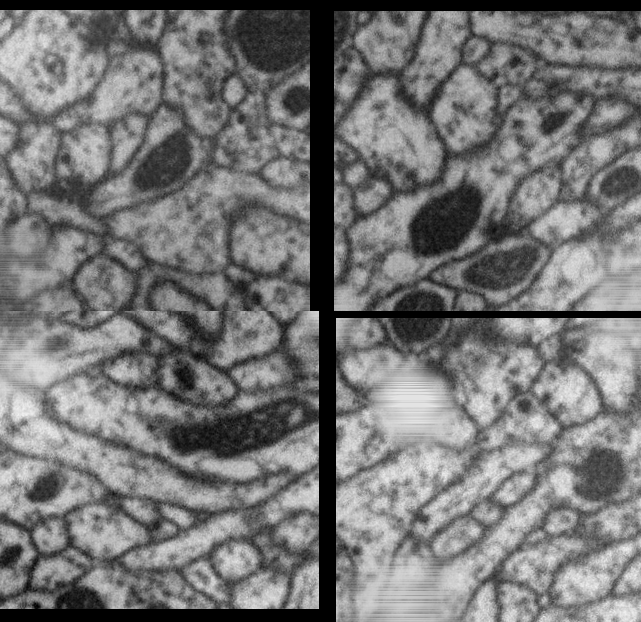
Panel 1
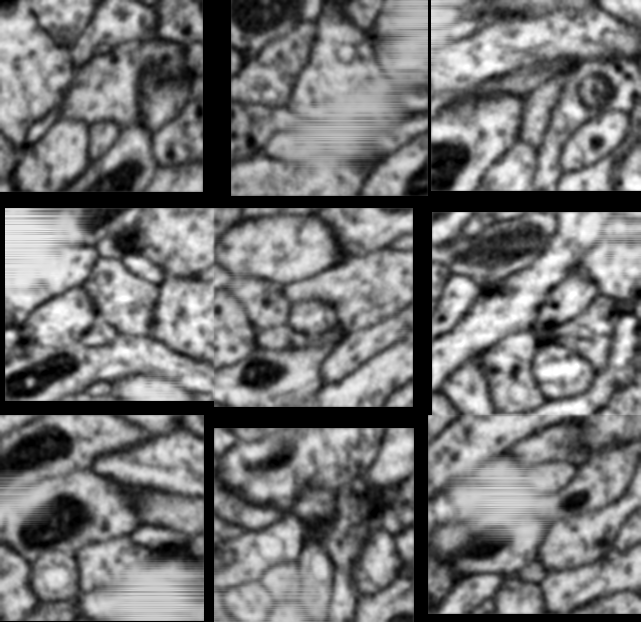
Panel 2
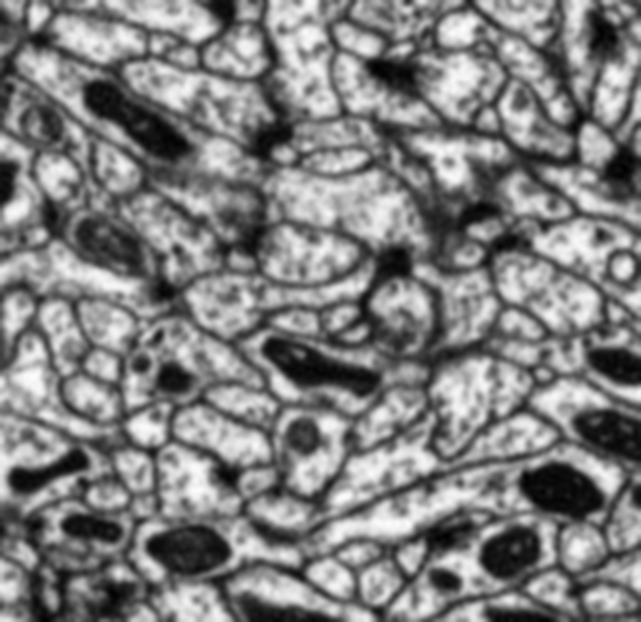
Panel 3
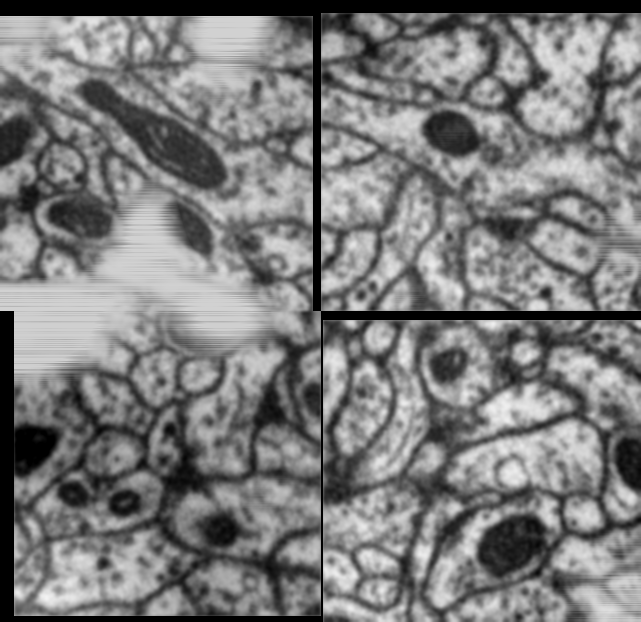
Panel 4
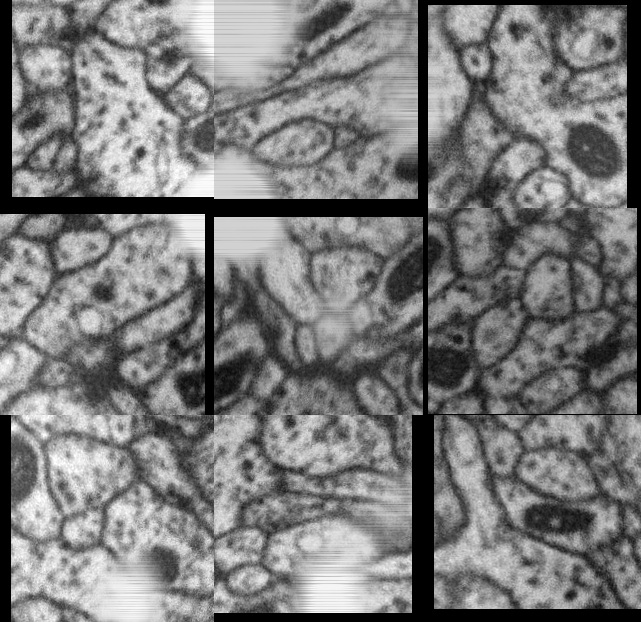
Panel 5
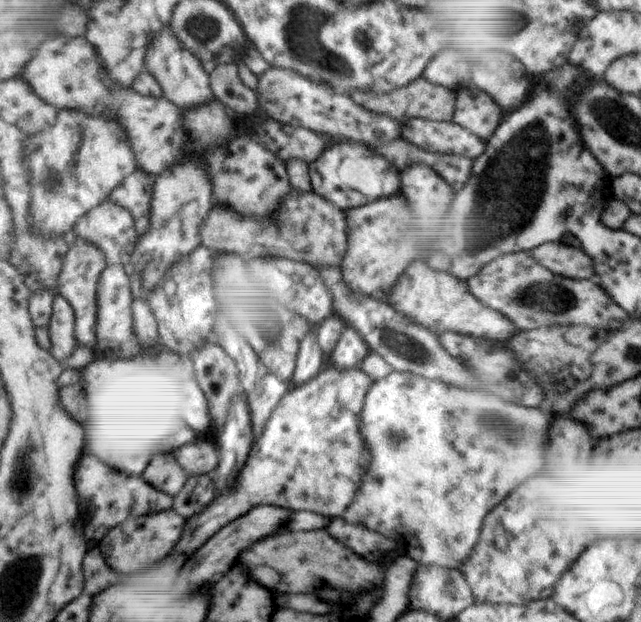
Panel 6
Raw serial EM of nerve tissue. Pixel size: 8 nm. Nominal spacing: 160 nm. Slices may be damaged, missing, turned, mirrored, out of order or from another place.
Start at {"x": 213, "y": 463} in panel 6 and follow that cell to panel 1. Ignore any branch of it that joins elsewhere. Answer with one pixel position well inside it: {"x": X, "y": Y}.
{"x": 452, "y": 427}

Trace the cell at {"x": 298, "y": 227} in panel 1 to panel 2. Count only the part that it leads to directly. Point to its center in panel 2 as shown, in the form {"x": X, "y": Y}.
{"x": 292, "y": 250}

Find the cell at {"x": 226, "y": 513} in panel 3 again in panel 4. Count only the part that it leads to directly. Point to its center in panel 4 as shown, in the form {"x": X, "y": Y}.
{"x": 217, "y": 432}

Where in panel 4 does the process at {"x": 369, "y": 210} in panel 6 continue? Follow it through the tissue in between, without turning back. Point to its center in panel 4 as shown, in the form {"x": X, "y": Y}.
{"x": 358, "y": 248}

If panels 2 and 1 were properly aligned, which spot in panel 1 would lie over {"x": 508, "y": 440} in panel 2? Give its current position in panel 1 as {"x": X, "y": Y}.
{"x": 522, "y": 470}

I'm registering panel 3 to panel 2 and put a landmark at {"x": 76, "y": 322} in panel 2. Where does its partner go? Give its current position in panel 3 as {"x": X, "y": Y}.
{"x": 553, "y": 304}

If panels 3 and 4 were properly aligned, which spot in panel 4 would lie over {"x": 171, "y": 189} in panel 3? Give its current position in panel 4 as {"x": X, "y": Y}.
{"x": 161, "y": 177}

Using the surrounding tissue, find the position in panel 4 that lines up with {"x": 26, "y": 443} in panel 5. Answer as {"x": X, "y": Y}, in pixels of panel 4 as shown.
{"x": 617, "y": 425}

